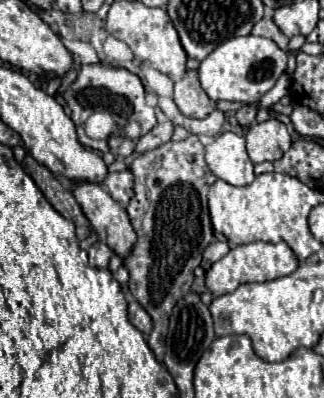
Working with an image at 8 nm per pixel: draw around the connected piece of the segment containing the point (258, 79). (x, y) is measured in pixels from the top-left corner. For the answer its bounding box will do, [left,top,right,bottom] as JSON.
[197,34,287,104]

